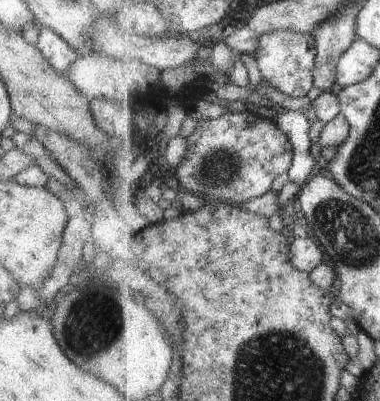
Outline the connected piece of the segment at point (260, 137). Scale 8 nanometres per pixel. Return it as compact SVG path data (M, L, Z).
M251 111L224 113L217 118L197 122L195 130L187 138L184 159L174 169L174 181L193 195L203 194L205 202L221 200L229 205L242 206L243 202L263 196L271 190L273 180L288 172L293 162L293 148L290 138L271 119L258 116Z

